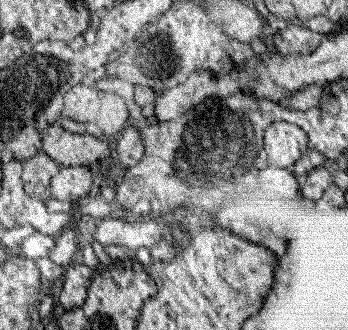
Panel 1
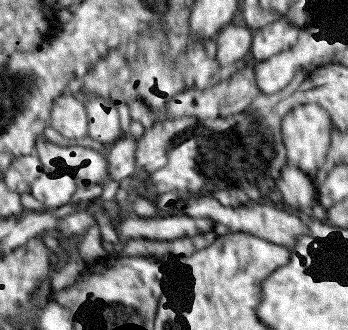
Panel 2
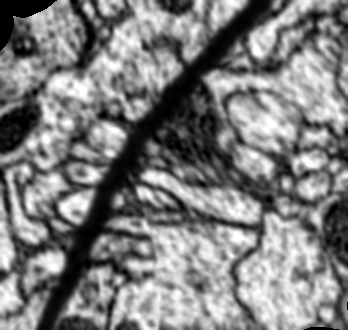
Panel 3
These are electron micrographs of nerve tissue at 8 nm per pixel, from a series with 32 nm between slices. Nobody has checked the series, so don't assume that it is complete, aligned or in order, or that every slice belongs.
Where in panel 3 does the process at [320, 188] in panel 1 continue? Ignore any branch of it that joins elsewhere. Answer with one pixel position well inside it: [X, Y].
[313, 160]

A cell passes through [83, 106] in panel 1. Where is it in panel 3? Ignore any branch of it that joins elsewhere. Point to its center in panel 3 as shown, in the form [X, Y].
[111, 141]

